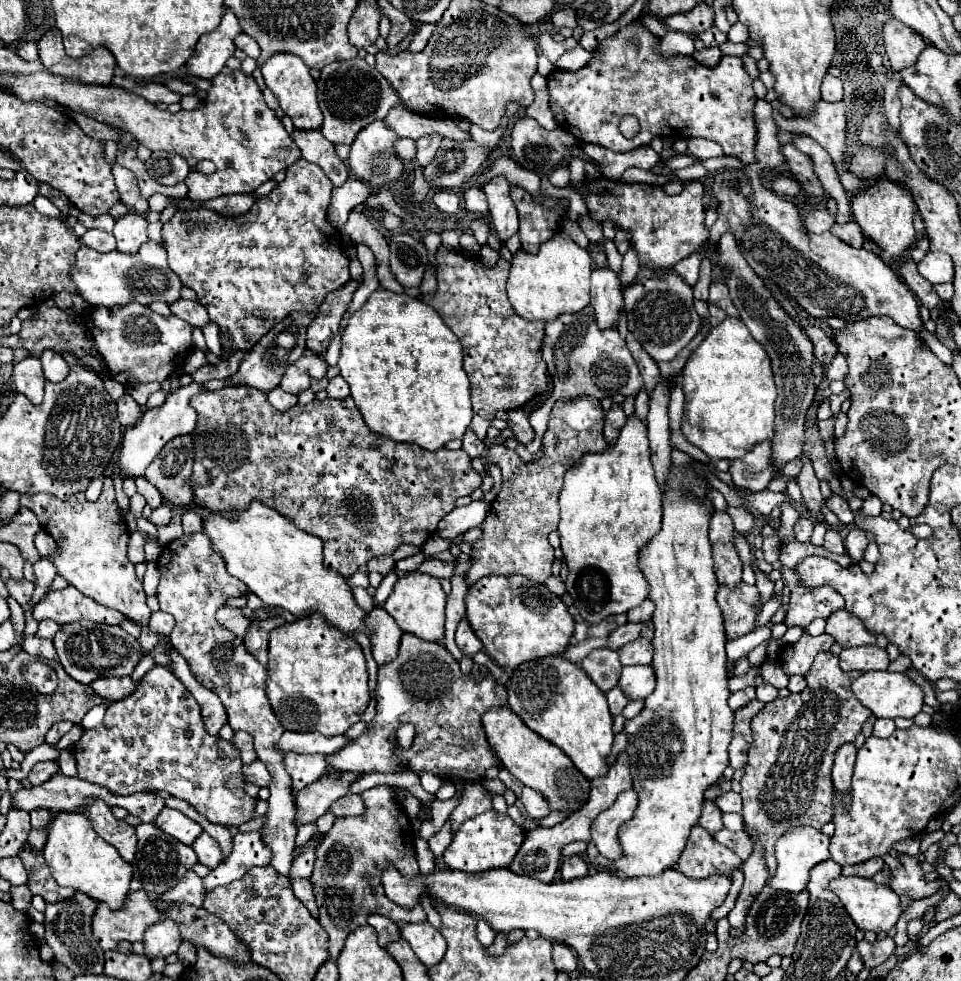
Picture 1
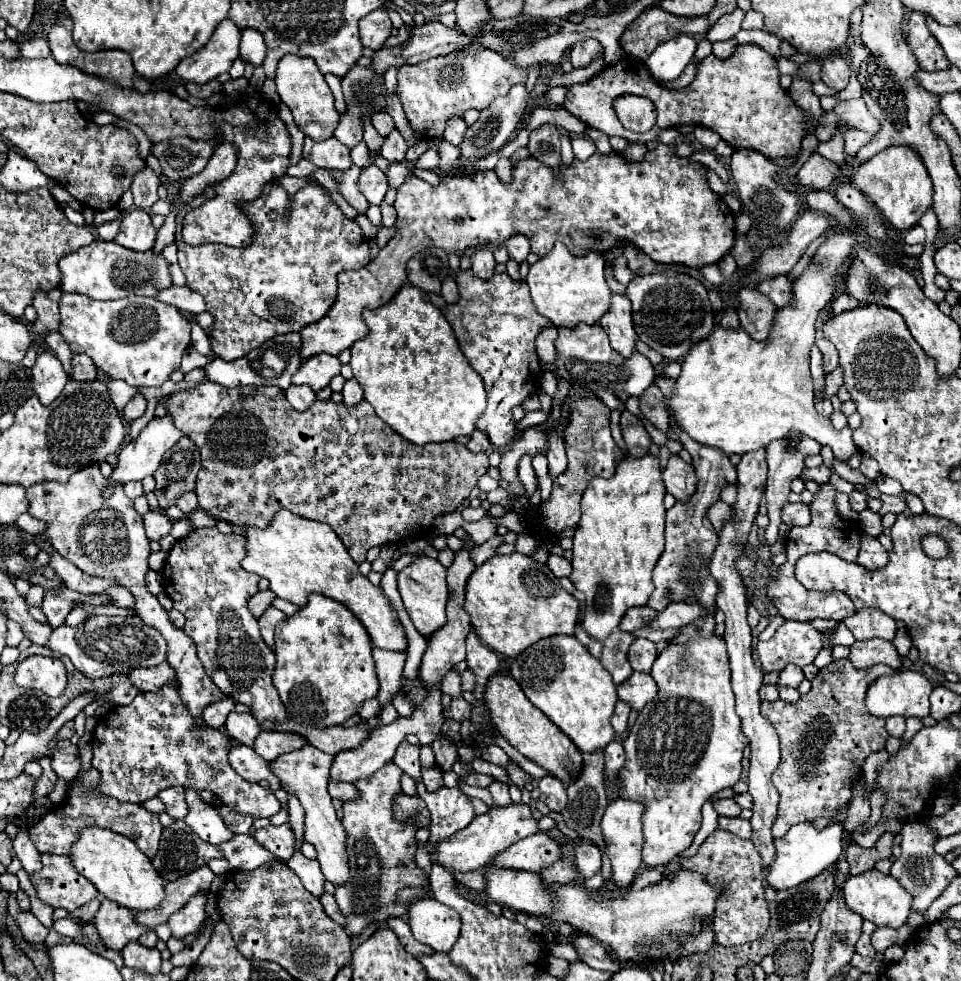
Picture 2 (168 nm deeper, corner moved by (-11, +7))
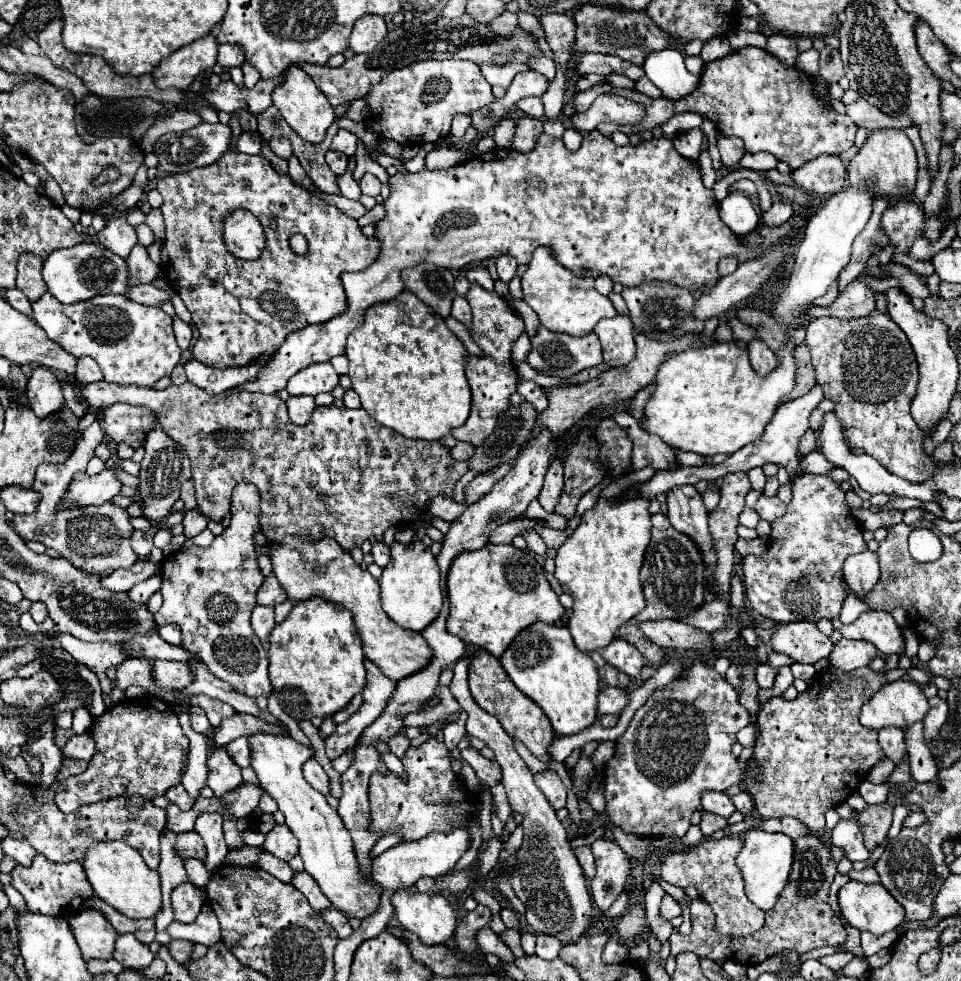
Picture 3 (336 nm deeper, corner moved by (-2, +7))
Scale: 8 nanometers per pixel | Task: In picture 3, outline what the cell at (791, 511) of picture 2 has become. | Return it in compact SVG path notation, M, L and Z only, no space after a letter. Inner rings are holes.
M762 494L762 496L758 498L754 510L760 514L762 520L766 520L766 522L774 522L776 518L780 518L780 516L786 514L786 504L784 504L782 500L778 500L776 496L774 496L774 498L768 498L768 496Z

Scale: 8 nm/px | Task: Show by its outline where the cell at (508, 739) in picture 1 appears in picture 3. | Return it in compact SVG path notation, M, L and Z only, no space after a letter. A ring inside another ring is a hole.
M478 650L472 654L470 658L470 672L468 672L468 682L470 682L470 692L474 696L474 700L478 702L480 708L484 708L486 712L490 712L492 716L496 716L502 724L502 728L506 728L508 736L518 738L536 758L540 758L542 762L548 762L548 744L554 740L554 730L550 726L548 716L544 714L544 710L540 706L534 704L534 700L530 700L526 694L522 694L510 680L510 676L504 672L502 664L498 658L494 658L492 654L488 654L486 650Z

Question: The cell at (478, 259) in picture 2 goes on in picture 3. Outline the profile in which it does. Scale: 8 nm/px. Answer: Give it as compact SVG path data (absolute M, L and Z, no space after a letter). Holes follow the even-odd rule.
M472 268L472 270L466 272L466 278L472 284L478 284L478 286L482 286L488 292L494 292L494 280L490 278L490 274L488 274L486 268Z

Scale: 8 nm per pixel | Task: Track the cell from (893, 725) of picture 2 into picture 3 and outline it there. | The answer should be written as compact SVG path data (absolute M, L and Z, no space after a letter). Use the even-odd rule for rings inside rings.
M884 728L878 732L878 742L882 746L882 752L886 758L890 758L896 766L906 756L906 744L904 744L904 732L900 728Z

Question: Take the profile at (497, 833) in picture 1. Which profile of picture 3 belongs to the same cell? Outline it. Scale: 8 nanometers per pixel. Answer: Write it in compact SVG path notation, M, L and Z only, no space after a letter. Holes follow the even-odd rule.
M454 830L448 834L434 832L416 842L400 842L372 860L372 880L376 880L376 884L384 890L410 888L422 876L436 878L436 876L442 876L448 870L452 870L454 864L460 860L460 856L466 850L468 850L468 832L466 830Z

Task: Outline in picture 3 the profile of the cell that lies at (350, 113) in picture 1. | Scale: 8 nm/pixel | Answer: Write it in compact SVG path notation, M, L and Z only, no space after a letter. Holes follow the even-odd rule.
M339 129L332 140L332 150L338 150L338 152L344 152L346 156L354 156L356 152L356 144L358 144L358 136L352 134L350 130Z

